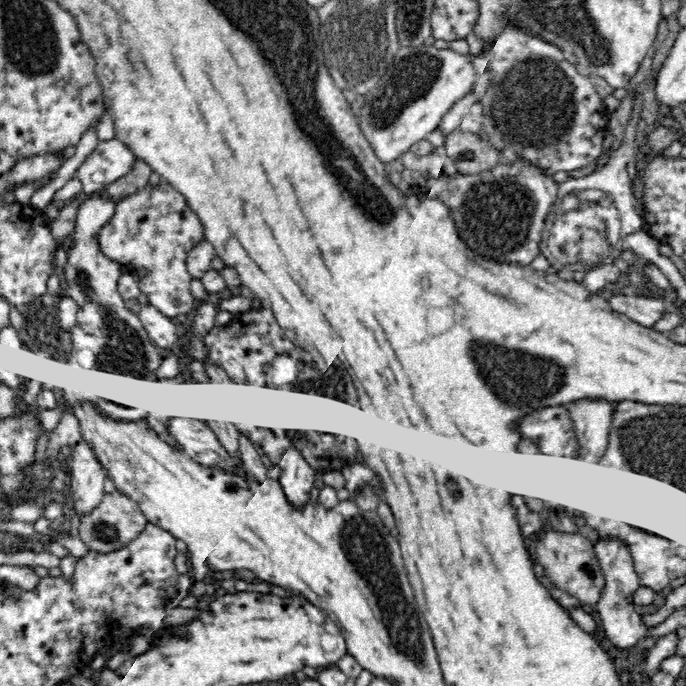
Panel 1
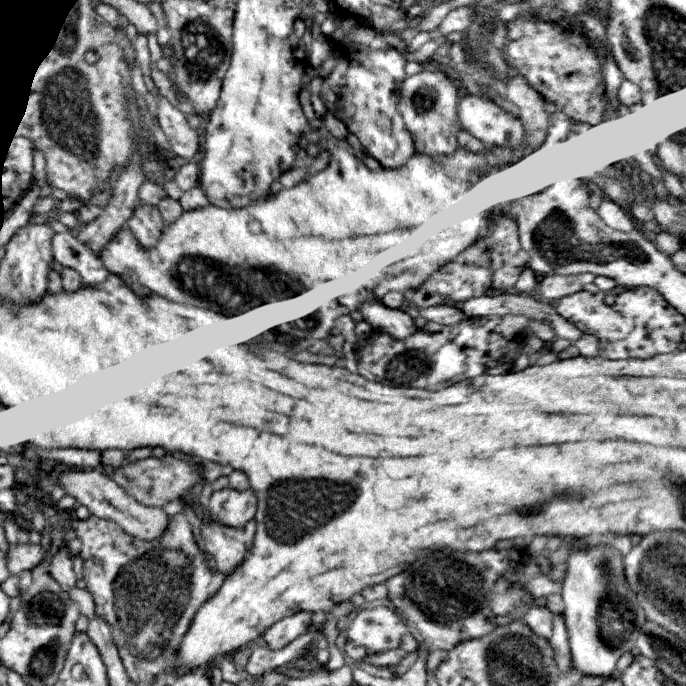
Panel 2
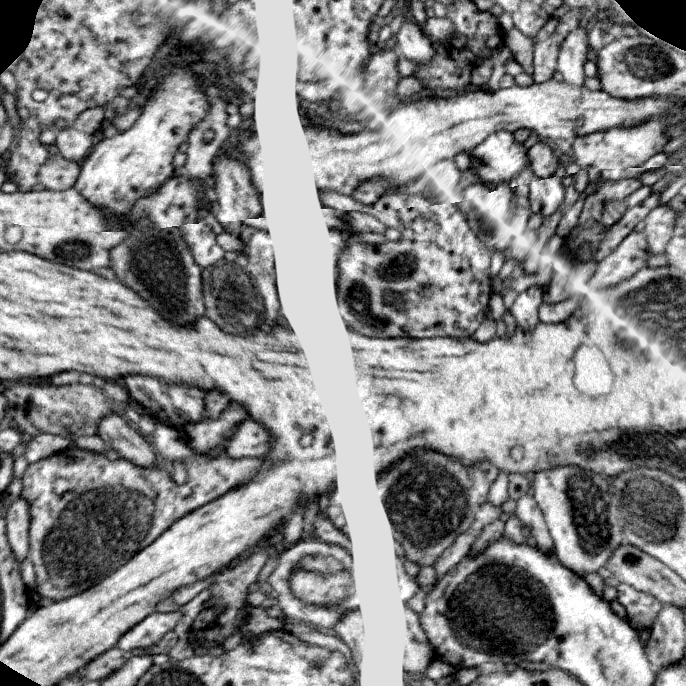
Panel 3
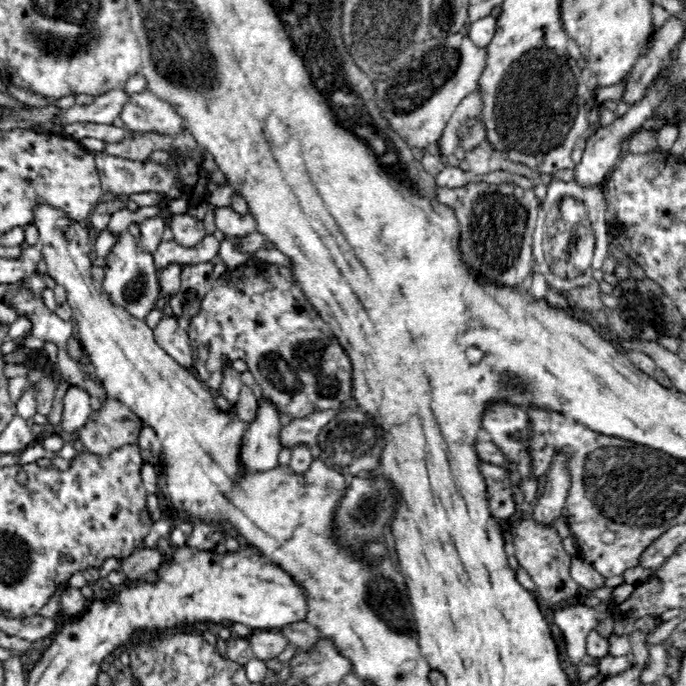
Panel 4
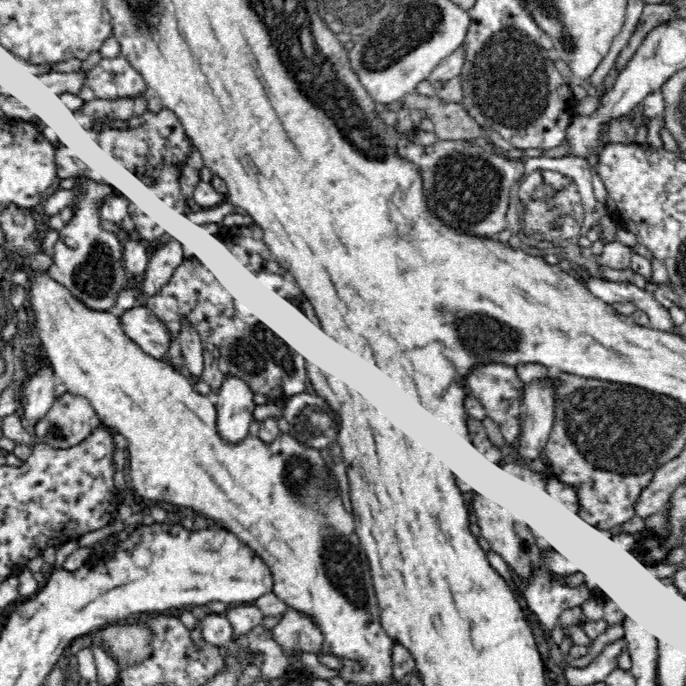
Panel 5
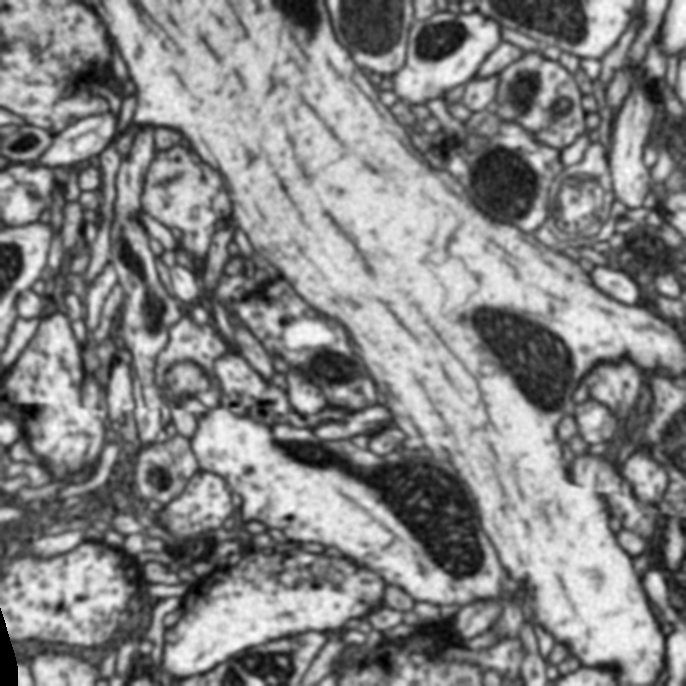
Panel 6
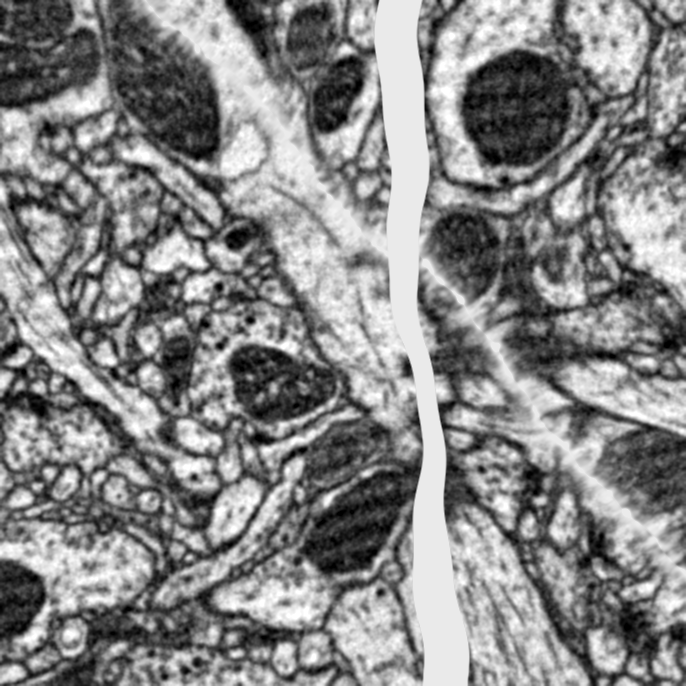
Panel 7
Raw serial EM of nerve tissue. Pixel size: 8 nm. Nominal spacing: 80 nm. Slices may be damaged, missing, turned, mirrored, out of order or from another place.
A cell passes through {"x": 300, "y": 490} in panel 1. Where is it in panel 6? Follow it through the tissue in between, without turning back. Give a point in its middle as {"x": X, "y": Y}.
{"x": 307, "y": 401}

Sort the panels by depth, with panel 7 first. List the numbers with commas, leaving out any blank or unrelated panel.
7, 3, 4, 5, 1, 2, 6

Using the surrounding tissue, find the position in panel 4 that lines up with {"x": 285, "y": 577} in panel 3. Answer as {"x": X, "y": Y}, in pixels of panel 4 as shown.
{"x": 580, "y": 277}

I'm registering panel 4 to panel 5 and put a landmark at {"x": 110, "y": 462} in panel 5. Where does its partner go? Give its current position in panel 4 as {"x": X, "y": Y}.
{"x": 145, "y": 471}

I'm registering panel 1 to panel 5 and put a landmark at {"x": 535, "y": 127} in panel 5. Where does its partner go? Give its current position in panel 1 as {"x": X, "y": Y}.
{"x": 566, "y": 149}

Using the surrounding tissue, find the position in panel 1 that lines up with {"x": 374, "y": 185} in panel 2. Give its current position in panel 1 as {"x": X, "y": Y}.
{"x": 200, "y": 542}

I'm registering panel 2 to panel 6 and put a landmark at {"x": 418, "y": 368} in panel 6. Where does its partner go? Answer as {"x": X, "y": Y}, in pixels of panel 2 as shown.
{"x": 361, "y": 414}

